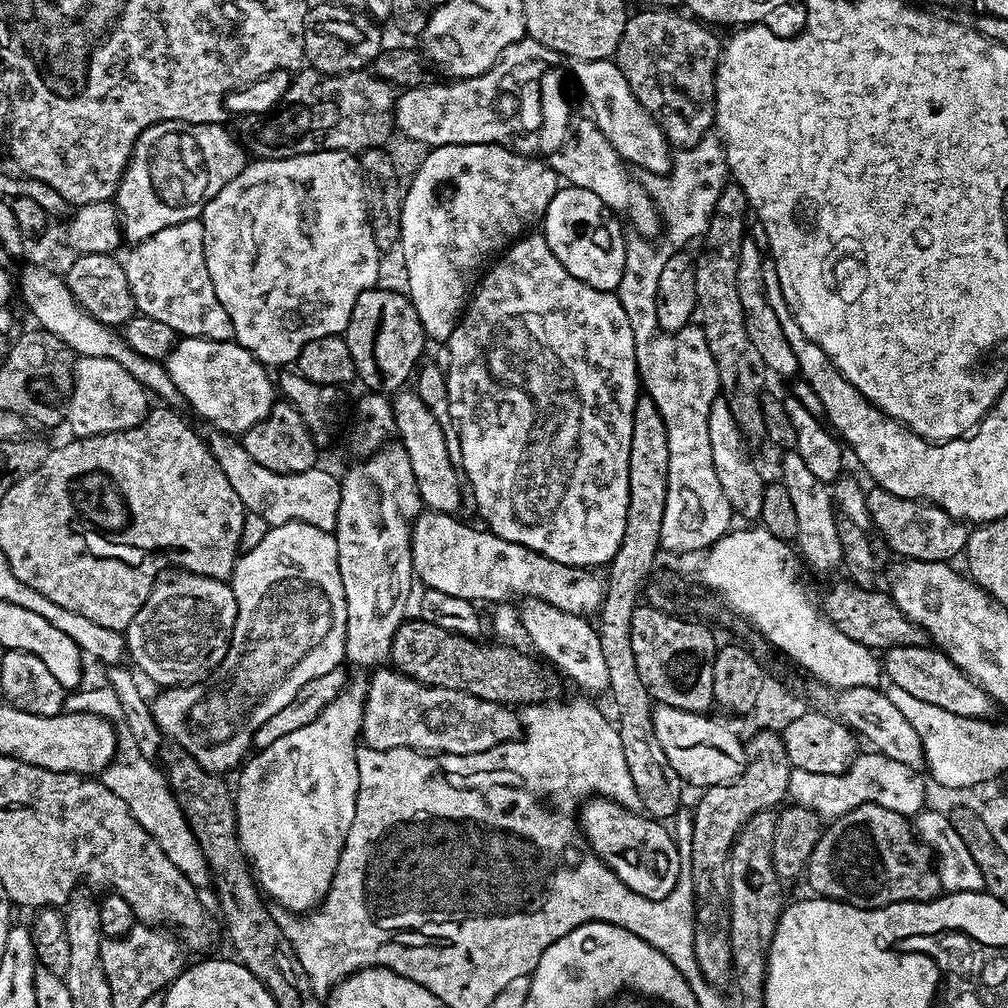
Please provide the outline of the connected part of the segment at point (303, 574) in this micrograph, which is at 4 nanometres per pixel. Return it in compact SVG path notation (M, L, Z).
M297 520L289 524L269 527L262 542L237 559L230 583L236 603L236 621L232 627L232 640L228 643L228 653L224 655L220 667L211 673L212 681L209 684L192 682L187 686L165 687L161 691L164 693L156 701L153 699L150 704L153 720L159 725L163 735L175 747L186 750L186 754L190 754L207 772L217 774L227 773L227 768L234 767L233 769L235 769L249 755L252 748L252 738L258 730L258 726L262 726L262 722L266 722L266 718L278 714L278 710L282 710L282 706L290 706L290 702L294 702L294 694L298 694L298 690L302 690L302 686L306 686L306 682L314 682L314 678L322 678L322 674L330 674L330 670L341 667L345 663L344 651L346 650L346 594L342 590L342 574L338 574L336 537L333 533L323 532L318 530L318 526L310 526Z

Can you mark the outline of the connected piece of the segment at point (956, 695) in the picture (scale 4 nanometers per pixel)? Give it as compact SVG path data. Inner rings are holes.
M894 646L882 656L882 672L890 684L901 687L914 697L932 706L942 707L952 714L966 718L985 719L991 717L994 701L982 686L978 686L946 653L935 646Z

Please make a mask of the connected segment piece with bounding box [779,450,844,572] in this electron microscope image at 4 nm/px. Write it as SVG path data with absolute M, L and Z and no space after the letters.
M794 450L785 451L783 456L779 479L790 493L798 517L798 534L795 543L798 545L799 555L803 563L805 565L808 563L816 572L832 572L835 568L839 569L844 559L842 542L838 542L838 509L832 498L831 487L823 484Z

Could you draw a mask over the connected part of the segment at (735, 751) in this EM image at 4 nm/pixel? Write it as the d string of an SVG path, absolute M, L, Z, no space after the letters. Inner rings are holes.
M657 703L652 710L654 718L654 732L658 734L658 742L662 742L662 751L666 758L670 758L670 766L678 770L681 780L694 783L702 788L713 788L719 784L730 784L737 780L744 772L744 765L748 763L749 755L746 751L745 741L739 740L730 729L716 720L711 720L711 715L702 712L687 712L678 710L669 704Z

